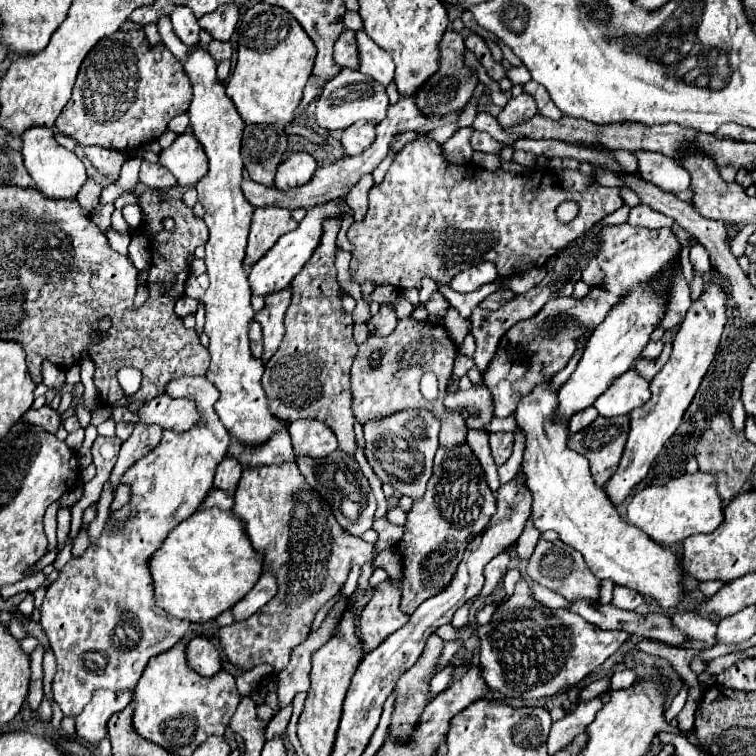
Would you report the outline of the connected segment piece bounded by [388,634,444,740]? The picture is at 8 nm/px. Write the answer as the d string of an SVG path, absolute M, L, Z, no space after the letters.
M434 634L426 644L420 660L396 684L398 698L390 722L390 736L388 736L390 740L408 738L408 734L412 734L412 730L416 728L420 712L424 710L426 704L430 674L434 670L434 664L438 662L442 648L444 648L444 640Z

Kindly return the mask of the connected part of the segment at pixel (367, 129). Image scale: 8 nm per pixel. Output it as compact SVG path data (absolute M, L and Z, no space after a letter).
M360 120L342 132L342 148L346 156L362 154L376 140L376 122Z

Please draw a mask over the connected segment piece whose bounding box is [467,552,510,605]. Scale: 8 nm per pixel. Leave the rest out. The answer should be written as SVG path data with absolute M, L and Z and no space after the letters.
M502 552L498 556L494 556L486 568L484 568L484 588L482 588L480 594L474 598L468 600L467 604L473 604L477 599L485 596L490 596L492 590L498 586L498 582L504 578L506 570L508 570L508 562L510 562L510 554L508 552Z

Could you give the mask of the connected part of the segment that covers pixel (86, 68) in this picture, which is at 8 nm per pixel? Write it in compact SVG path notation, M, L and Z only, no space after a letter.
M118 30L84 58L72 98L56 118L56 130L82 146L128 152L158 140L168 122L188 110L190 100L192 84L166 46L150 46L144 30Z

